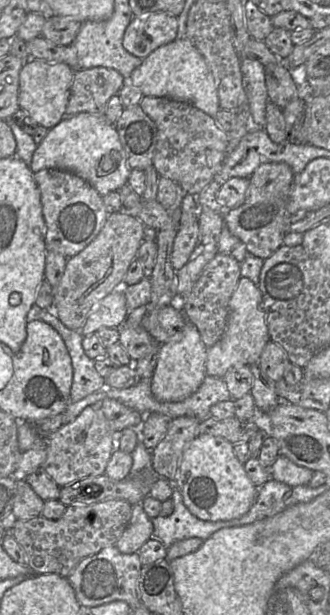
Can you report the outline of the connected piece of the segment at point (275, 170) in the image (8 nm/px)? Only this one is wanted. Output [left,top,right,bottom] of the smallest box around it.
[223,162,293,260]

